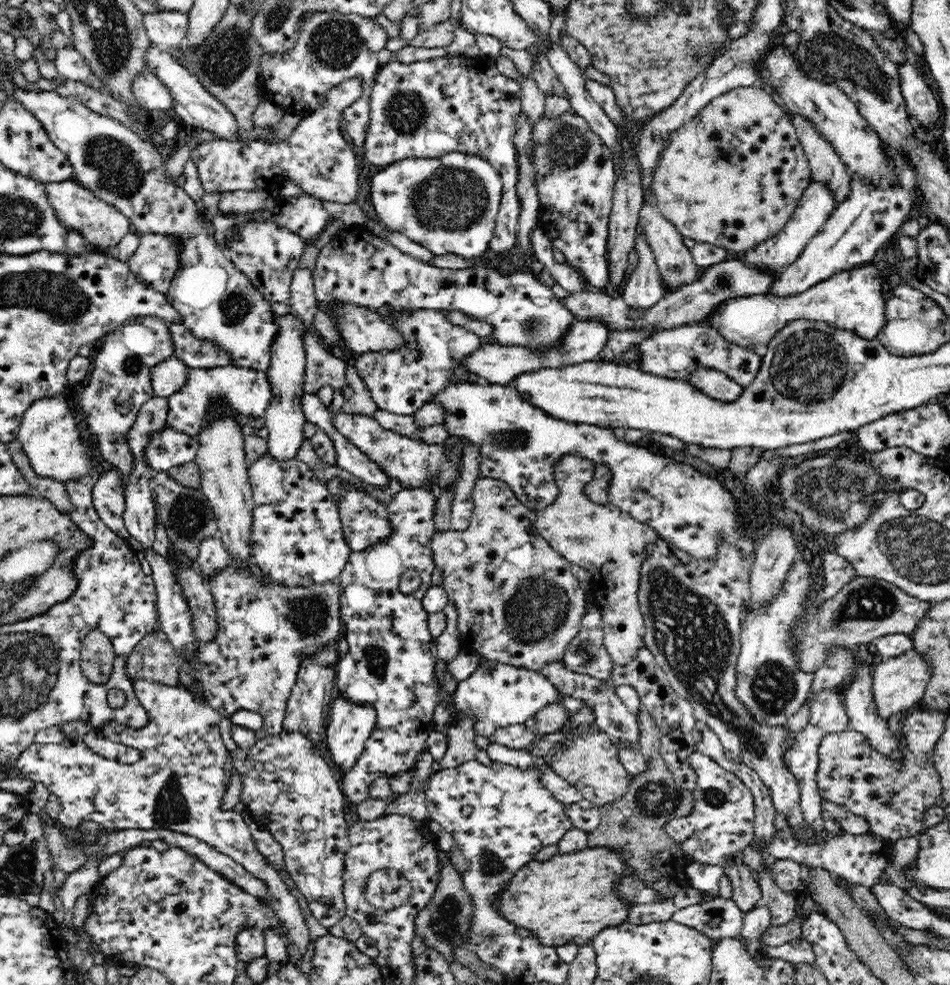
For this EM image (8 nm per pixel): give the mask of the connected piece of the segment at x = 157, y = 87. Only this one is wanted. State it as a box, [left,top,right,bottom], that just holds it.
[132,69,174,113]

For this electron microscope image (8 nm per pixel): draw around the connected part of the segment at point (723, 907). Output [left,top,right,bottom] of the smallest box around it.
[671,898,744,940]

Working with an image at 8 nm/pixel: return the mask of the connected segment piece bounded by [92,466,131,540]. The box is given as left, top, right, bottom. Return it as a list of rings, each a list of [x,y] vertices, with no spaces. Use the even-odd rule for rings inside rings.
[[[111,466],[111,469],[96,481],[92,498],[100,520],[103,520],[112,532],[128,540],[131,536],[123,519],[125,511],[123,478],[115,466]]]

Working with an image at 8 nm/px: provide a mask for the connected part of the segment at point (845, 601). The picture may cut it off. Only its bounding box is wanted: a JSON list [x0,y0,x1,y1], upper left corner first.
[796,575,934,673]

